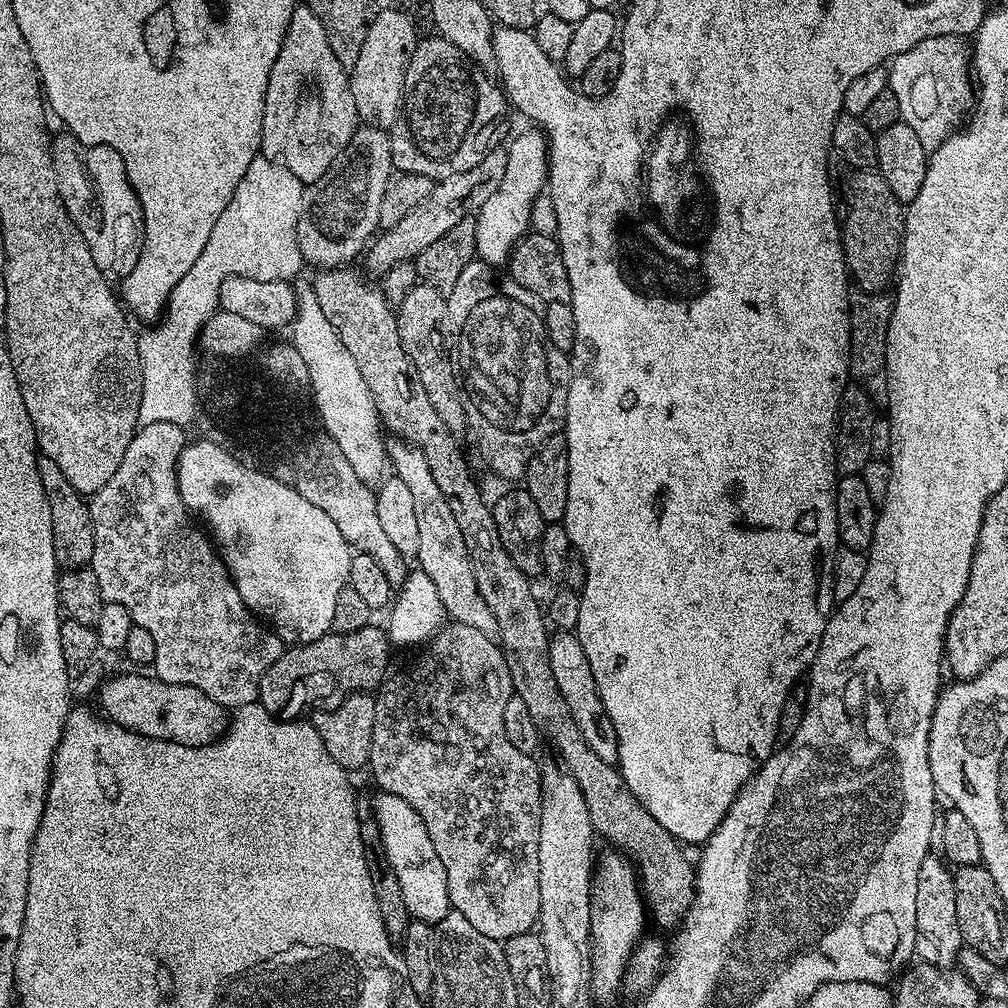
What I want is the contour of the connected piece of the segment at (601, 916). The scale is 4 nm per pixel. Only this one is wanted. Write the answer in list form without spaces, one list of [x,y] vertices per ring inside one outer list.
[[[608,850],[604,857],[594,864],[594,883],[592,886],[592,994],[593,997],[612,1000],[616,991],[621,991],[632,953],[636,951],[644,932],[644,914],[646,918],[646,900],[636,889],[638,872],[633,861],[627,855],[616,850]]]

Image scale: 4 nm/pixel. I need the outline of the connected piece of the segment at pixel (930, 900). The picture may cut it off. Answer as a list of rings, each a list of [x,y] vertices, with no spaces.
[[[936,854],[927,856],[918,870],[917,905],[915,906],[915,955],[935,968],[952,968],[961,950],[961,930],[955,909],[953,873],[947,863]]]

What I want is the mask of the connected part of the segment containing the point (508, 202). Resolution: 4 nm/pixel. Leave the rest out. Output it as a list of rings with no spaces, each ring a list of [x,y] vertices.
[[[543,131],[520,132],[506,144],[506,174],[498,190],[482,202],[476,218],[476,256],[486,264],[507,265],[512,247],[529,231],[532,203],[545,191],[548,183],[548,142]]]

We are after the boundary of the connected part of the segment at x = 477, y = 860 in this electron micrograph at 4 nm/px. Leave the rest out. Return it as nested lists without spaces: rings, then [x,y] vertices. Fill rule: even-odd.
[[[455,622],[445,623],[444,627],[427,641],[424,653],[416,660],[412,672],[400,672],[389,675],[384,683],[380,685],[375,693],[376,705],[374,706],[374,734],[370,738],[370,758],[367,767],[372,768],[372,776],[376,779],[376,788],[382,792],[389,792],[398,798],[402,798],[402,802],[410,802],[410,806],[414,806],[414,810],[418,810],[418,814],[422,818],[422,822],[426,826],[426,834],[430,834],[430,842],[434,842],[434,850],[438,854],[438,858],[442,858],[442,866],[446,866],[446,886],[450,894],[450,902],[452,908],[462,914],[462,918],[466,918],[466,922],[470,922],[470,926],[474,926],[474,930],[478,930],[478,934],[486,934],[486,938],[494,938],[501,942],[514,938],[514,934],[522,934],[523,932],[533,931],[537,927],[540,918],[540,887],[538,886],[538,830],[540,829],[540,764],[532,761],[533,757],[529,753],[518,750],[518,746],[510,743],[510,738],[506,738],[506,722],[502,722],[502,714],[506,711],[506,702],[510,702],[510,698],[514,695],[512,691],[512,679],[510,678],[510,670],[506,666],[506,658],[504,652],[500,648],[499,643],[489,633],[482,628],[474,626],[466,626]]]

